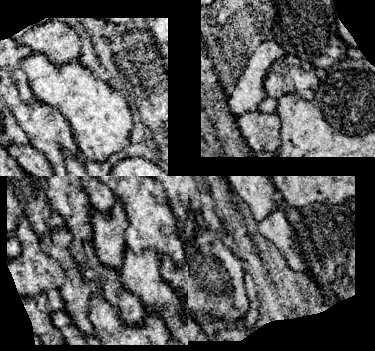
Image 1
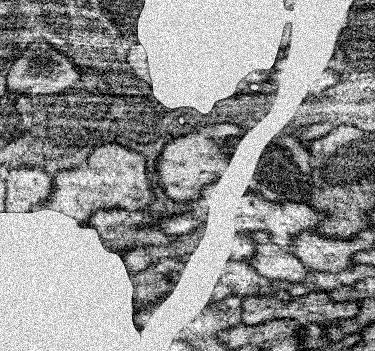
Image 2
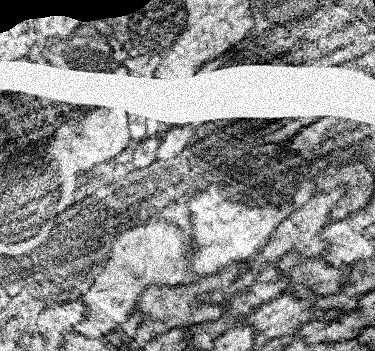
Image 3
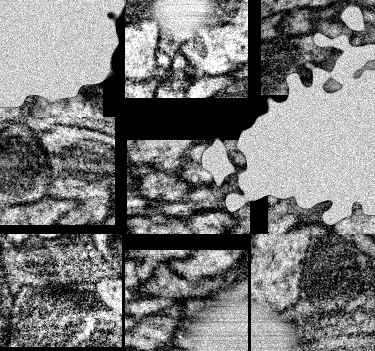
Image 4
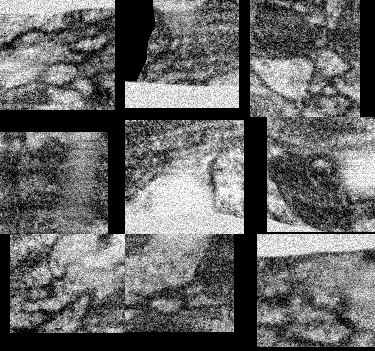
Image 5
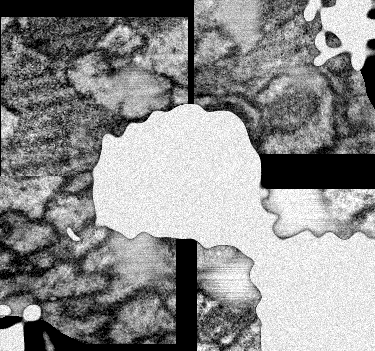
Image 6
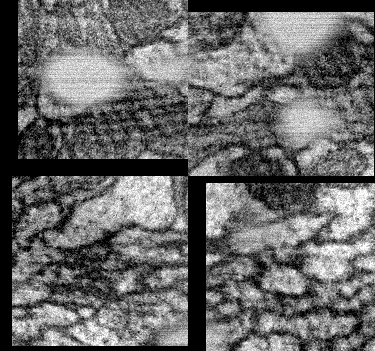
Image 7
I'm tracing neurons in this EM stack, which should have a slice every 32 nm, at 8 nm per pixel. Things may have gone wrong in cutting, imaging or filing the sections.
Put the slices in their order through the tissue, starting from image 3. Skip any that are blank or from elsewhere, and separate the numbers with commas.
3, 4, 5, 7, 2, 6, 1

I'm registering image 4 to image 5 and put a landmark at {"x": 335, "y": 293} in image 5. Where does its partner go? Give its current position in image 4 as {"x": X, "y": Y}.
{"x": 169, "y": 160}

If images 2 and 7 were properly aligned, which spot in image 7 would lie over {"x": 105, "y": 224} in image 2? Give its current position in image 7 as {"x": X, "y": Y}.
{"x": 118, "y": 243}

